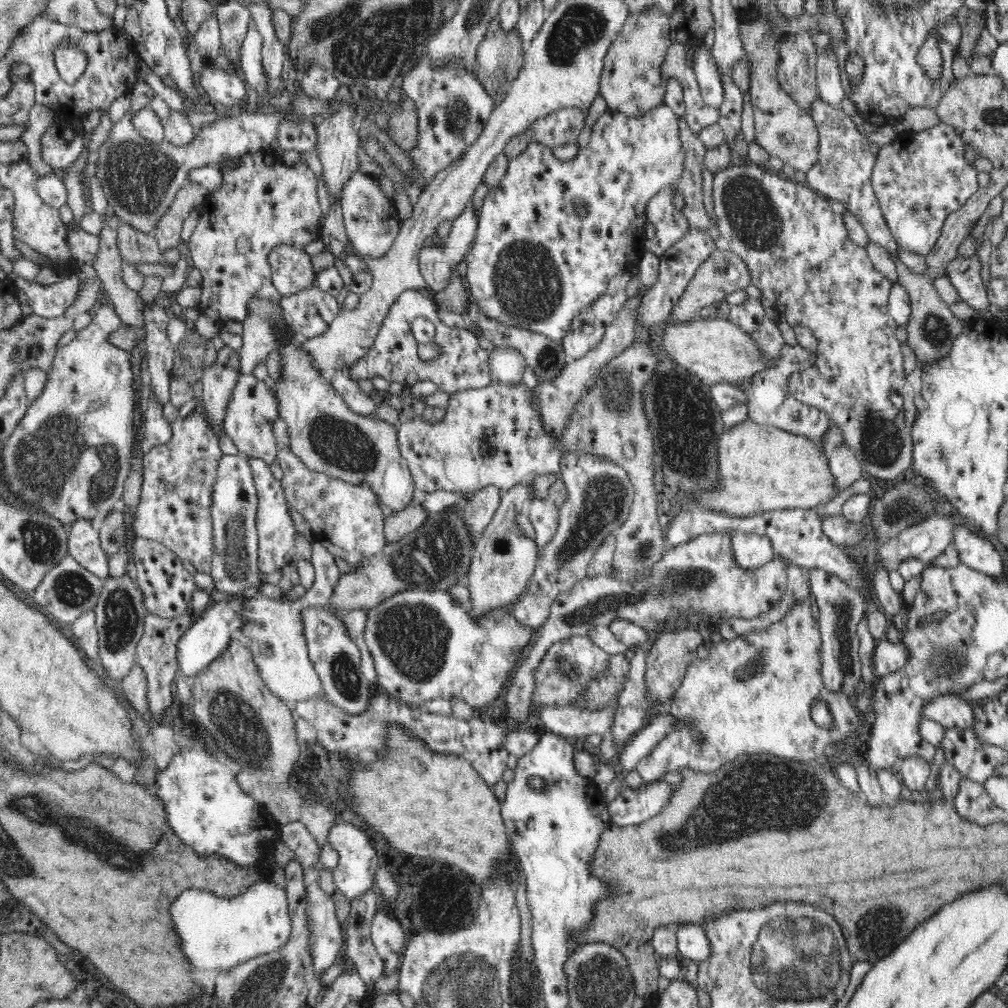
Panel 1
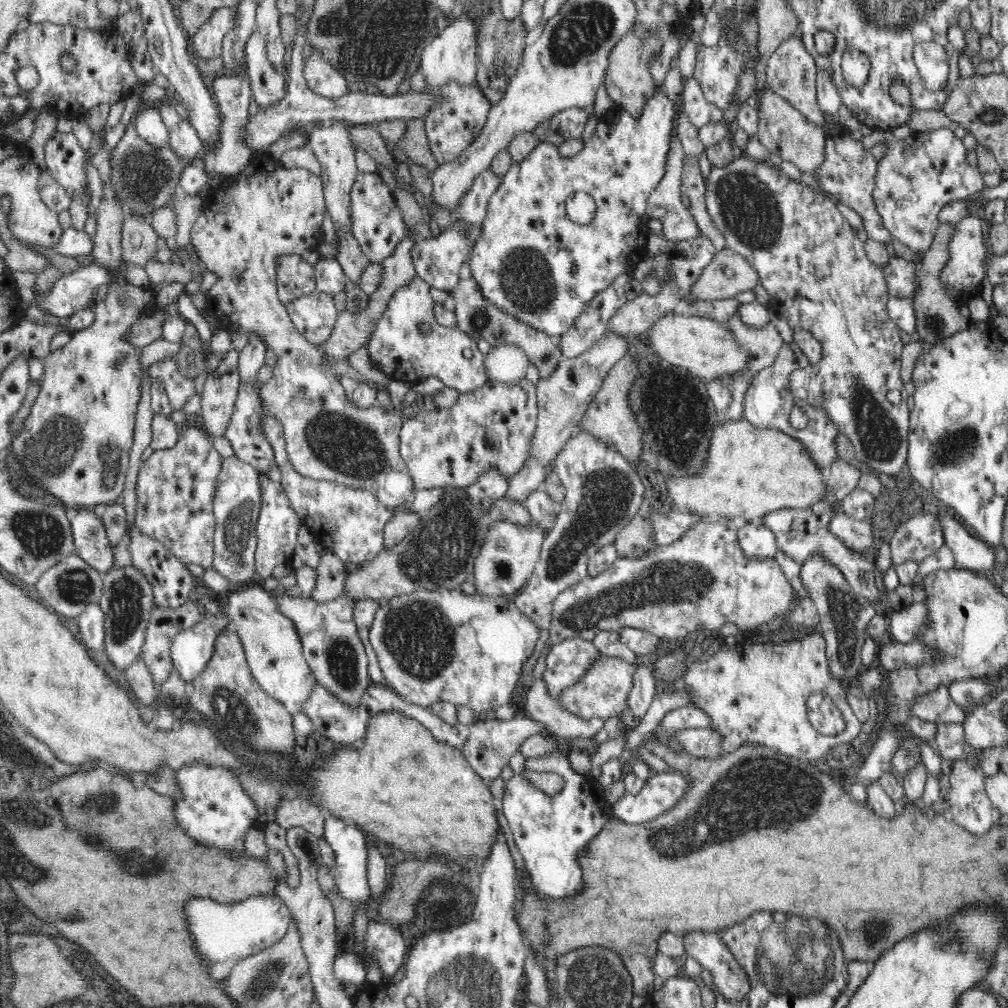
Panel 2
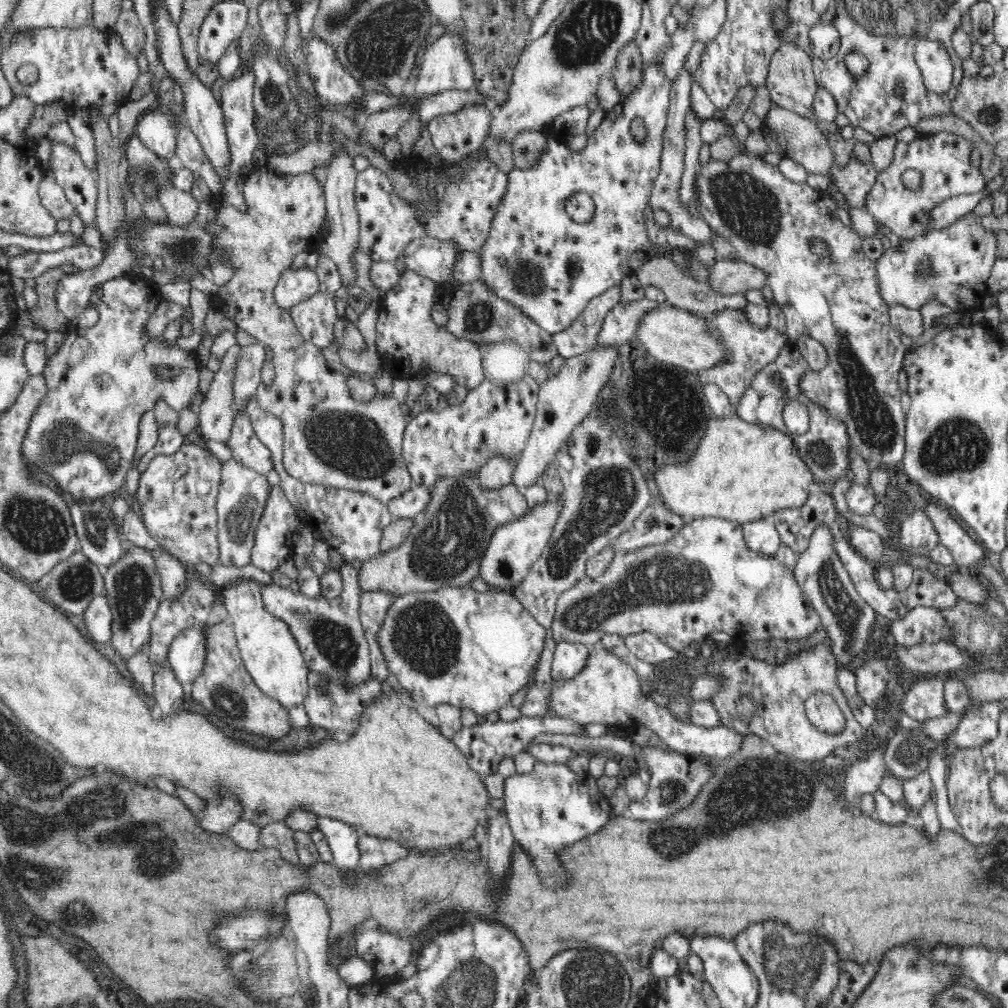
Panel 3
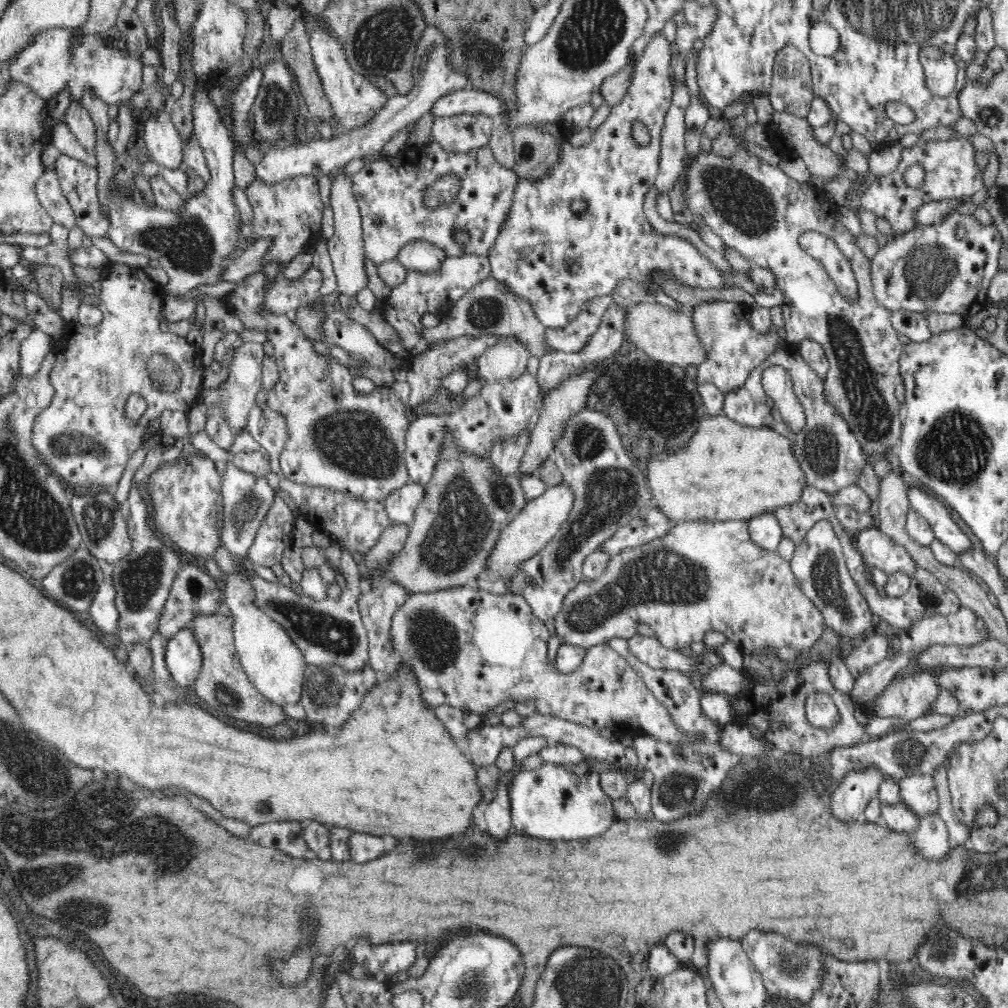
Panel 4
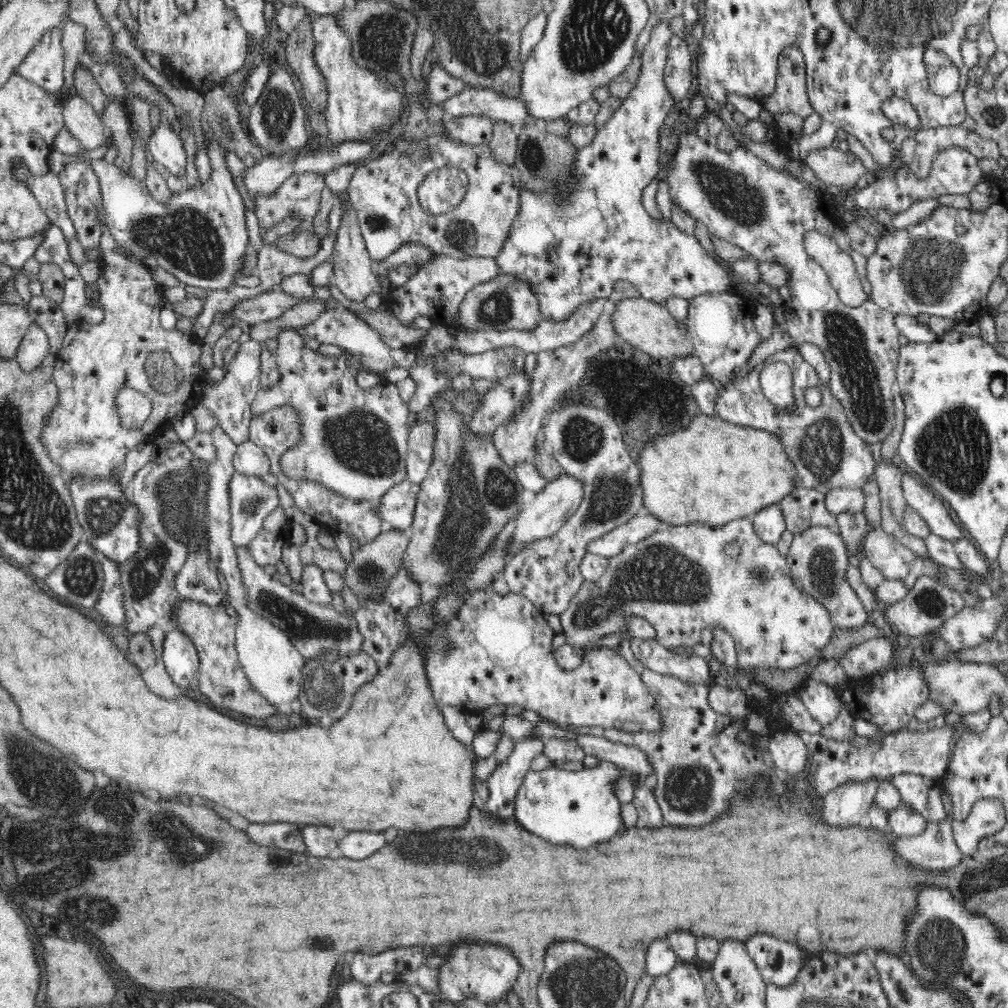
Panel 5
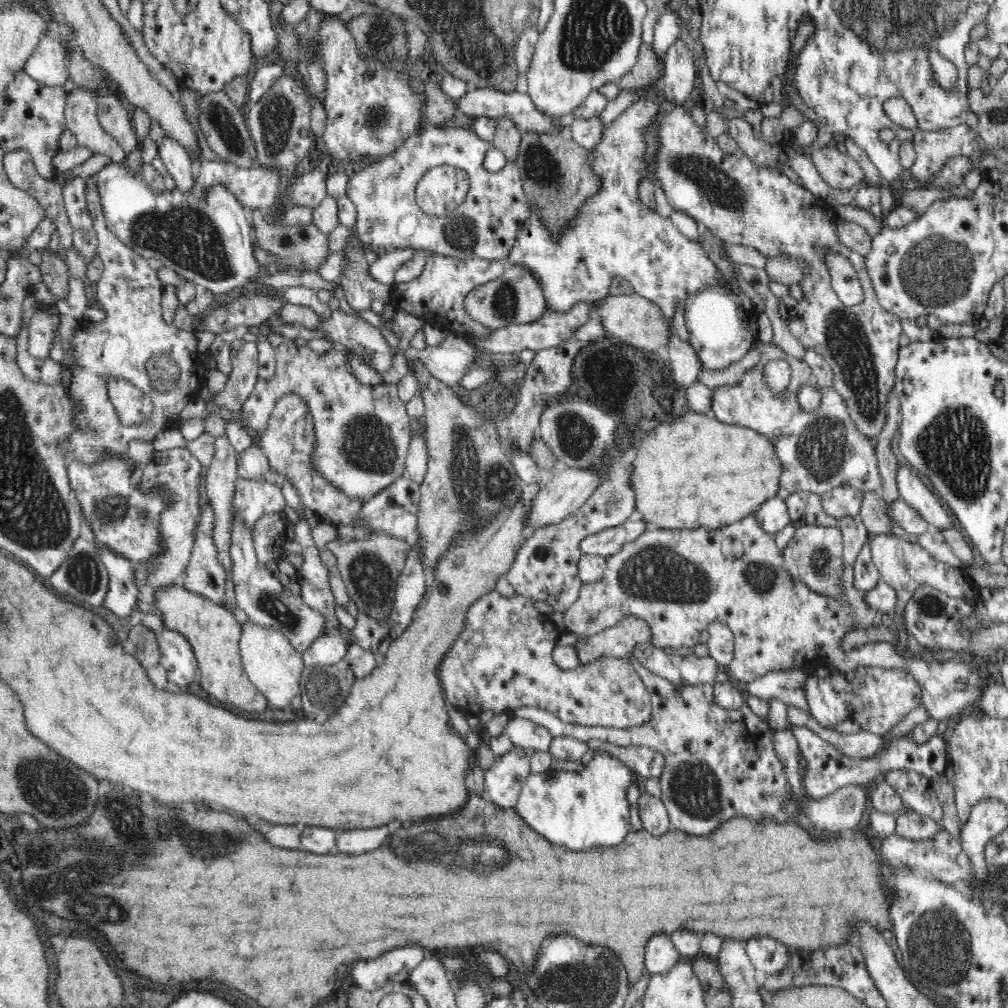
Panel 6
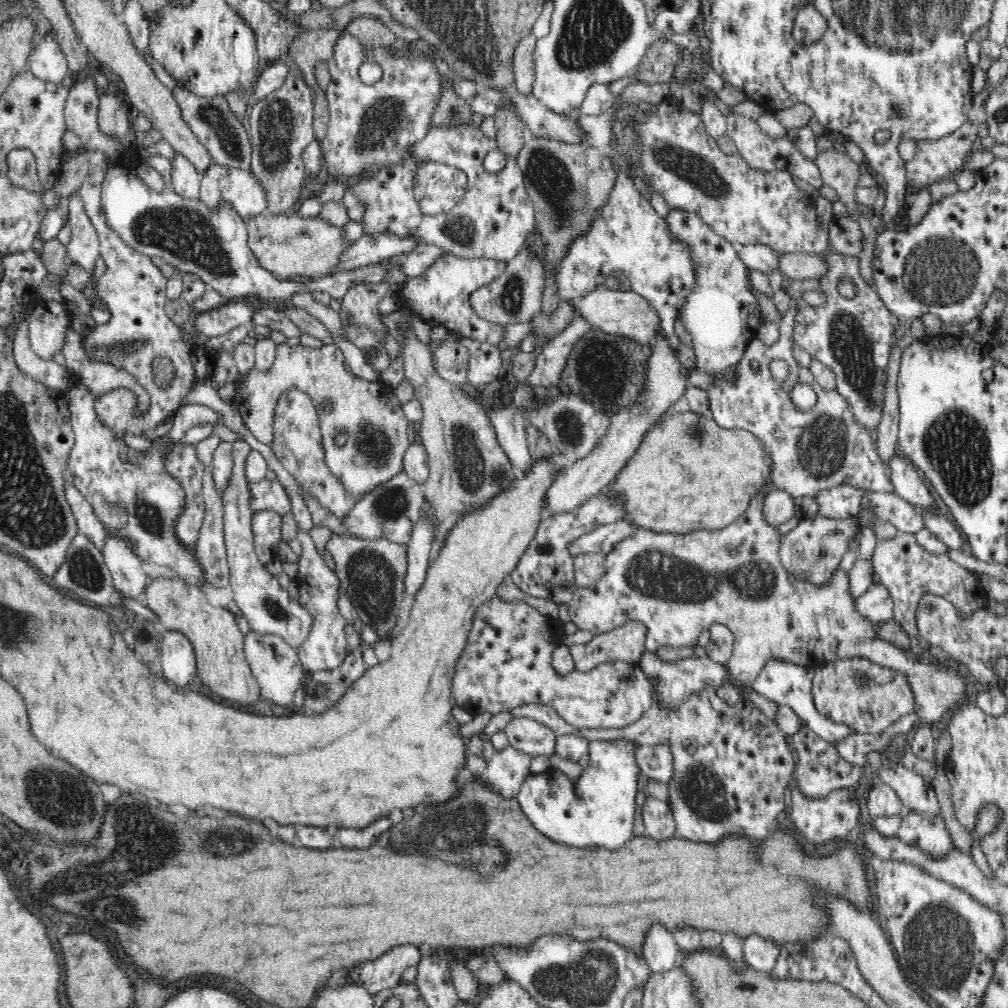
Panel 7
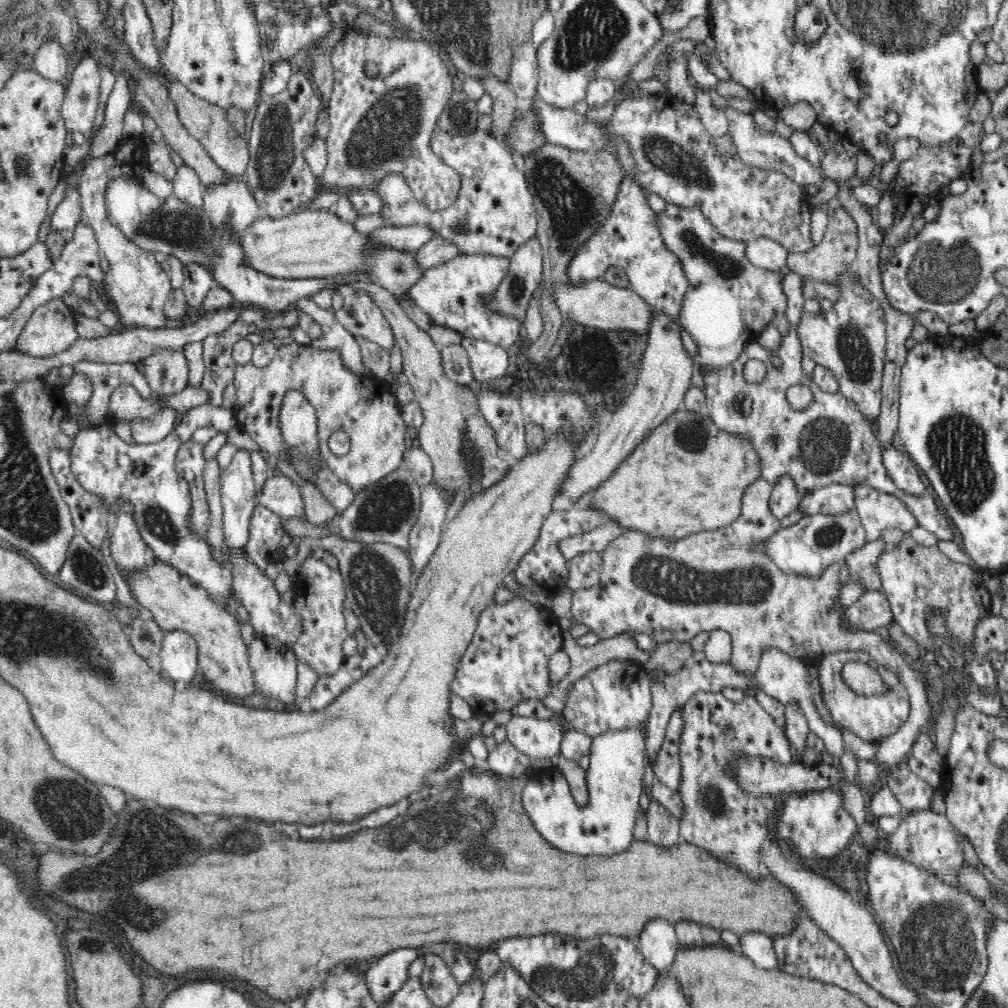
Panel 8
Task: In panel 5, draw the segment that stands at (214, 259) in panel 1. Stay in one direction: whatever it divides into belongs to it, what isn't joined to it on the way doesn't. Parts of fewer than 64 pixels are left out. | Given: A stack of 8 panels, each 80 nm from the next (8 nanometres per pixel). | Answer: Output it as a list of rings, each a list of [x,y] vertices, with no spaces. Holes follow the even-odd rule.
[[[314,172],[293,174],[289,176],[274,194],[256,194],[252,200],[255,202],[255,214],[262,232],[270,230],[276,223],[282,222],[285,218],[299,216],[303,220],[300,227],[293,231],[312,230],[313,218],[320,208],[322,190],[325,187],[325,175]],[[285,329],[276,339],[278,350],[275,358],[280,380],[268,391],[258,391],[251,402],[251,418],[282,405],[290,405],[298,413],[301,440],[280,458],[282,472],[290,478],[316,481],[350,499],[380,501],[391,486],[407,478],[405,460],[413,415],[400,397],[398,388],[383,381],[374,389],[362,389],[357,384],[354,365],[348,357],[324,356],[306,348],[306,338],[296,329]]]

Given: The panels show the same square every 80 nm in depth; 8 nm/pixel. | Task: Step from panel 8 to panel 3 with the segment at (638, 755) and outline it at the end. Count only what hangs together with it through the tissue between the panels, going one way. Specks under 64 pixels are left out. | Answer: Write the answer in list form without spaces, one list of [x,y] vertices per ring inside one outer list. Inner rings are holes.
[[[534,762],[532,773],[505,778],[505,812],[508,823],[520,847],[538,866],[538,872],[548,886],[562,886],[569,881],[567,869],[560,860],[562,848],[597,833],[608,825],[613,809],[600,792],[592,776],[574,772],[564,763]]]

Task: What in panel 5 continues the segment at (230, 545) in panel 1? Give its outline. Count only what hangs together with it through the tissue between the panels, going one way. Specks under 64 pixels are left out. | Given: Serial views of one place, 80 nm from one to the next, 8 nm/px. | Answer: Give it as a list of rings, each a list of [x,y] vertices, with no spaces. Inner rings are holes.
[[[235,471],[230,478],[230,538],[236,547],[246,547],[259,533],[264,519],[280,505],[276,488],[269,486],[260,477],[244,476]]]

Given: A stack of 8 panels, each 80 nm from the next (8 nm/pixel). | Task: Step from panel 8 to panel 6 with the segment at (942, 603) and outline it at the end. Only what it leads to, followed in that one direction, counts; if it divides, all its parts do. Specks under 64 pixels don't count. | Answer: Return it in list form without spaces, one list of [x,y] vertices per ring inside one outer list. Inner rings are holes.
[[[894,534],[871,535],[870,554],[872,562],[880,573],[881,581],[896,591],[897,601],[892,613],[898,618],[904,614],[904,606],[908,604],[911,596],[925,585],[944,592],[950,598],[959,598],[971,607],[981,600],[981,588],[974,584],[970,575],[964,571],[963,566],[950,565],[936,560],[918,542],[912,543]]]

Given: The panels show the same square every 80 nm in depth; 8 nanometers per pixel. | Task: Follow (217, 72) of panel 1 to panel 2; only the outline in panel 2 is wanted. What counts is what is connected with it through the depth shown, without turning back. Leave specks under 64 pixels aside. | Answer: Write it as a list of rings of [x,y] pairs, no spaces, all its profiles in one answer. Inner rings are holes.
[[[216,75],[212,88],[210,91],[212,91],[214,100],[219,104],[219,112],[224,117],[224,121],[221,124],[221,144],[214,154],[211,165],[217,174],[228,178],[242,172],[250,164],[250,160],[255,154],[244,141],[244,132],[246,132],[244,128],[248,124],[249,115],[252,114],[250,102],[253,100],[253,92],[248,79],[234,75]]]

